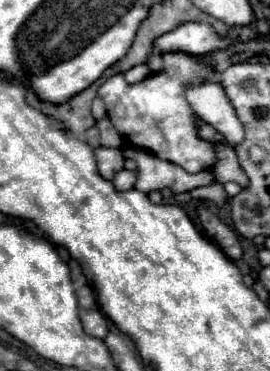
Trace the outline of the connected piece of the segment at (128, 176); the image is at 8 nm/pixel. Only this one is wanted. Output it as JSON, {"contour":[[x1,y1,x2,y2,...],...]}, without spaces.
{"contour":[[121,170,121,172,117,172,117,176,113,180,113,186,115,186,115,190,125,192,125,190,131,190,135,186,135,180,137,180,137,172]]}

